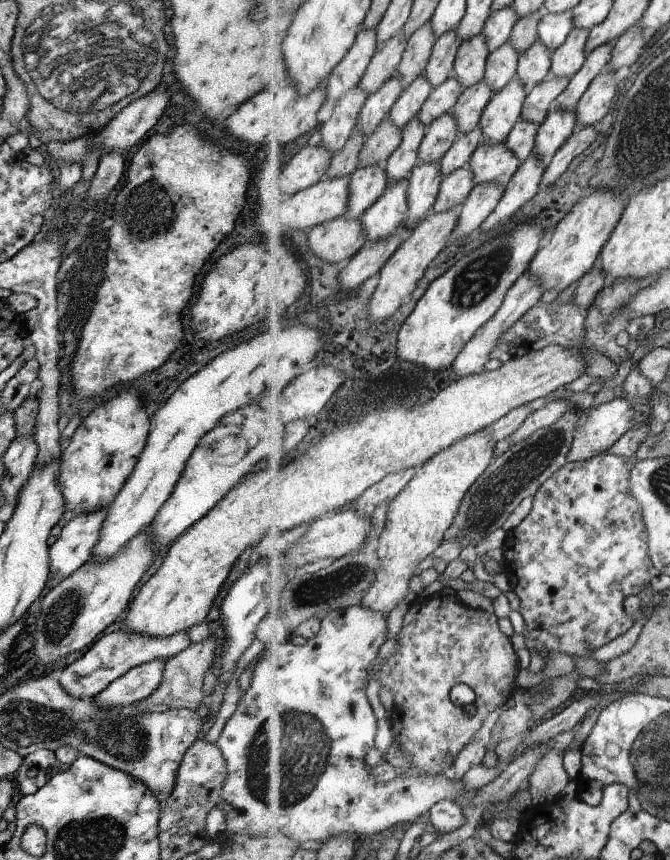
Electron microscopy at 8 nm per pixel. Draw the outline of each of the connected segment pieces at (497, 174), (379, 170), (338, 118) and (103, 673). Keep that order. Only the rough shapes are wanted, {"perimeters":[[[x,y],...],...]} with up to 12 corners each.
{"perimeters":[[[482,143],[470,167],[476,185],[506,188],[523,160],[506,143]],[[385,164],[351,175],[348,219],[361,218],[388,187]],[[360,86],[323,123],[322,142],[336,154],[359,125],[368,94]],[[113,628],[62,668],[58,683],[91,699],[133,667],[190,645]]]}

